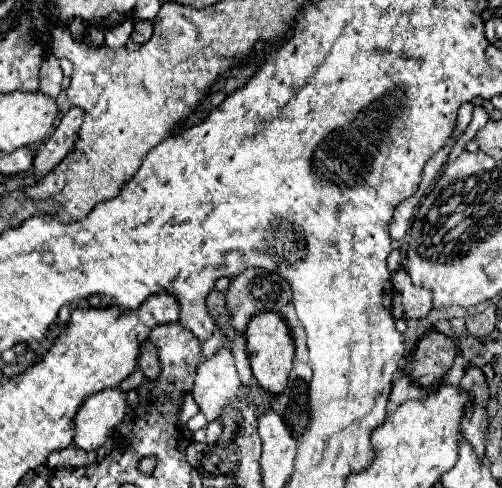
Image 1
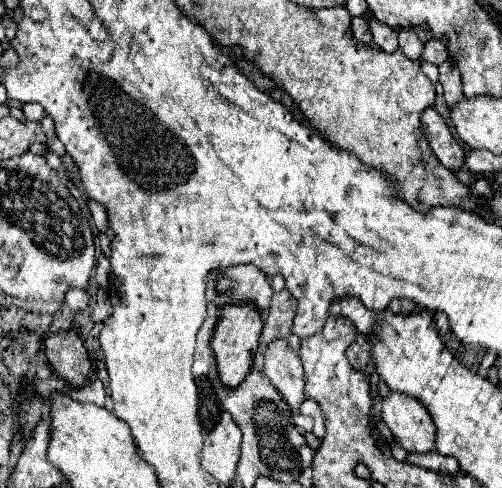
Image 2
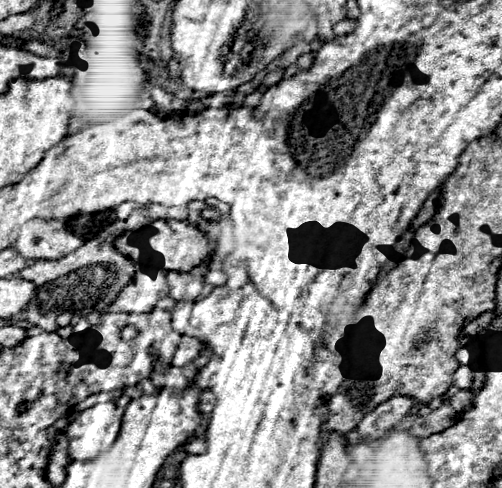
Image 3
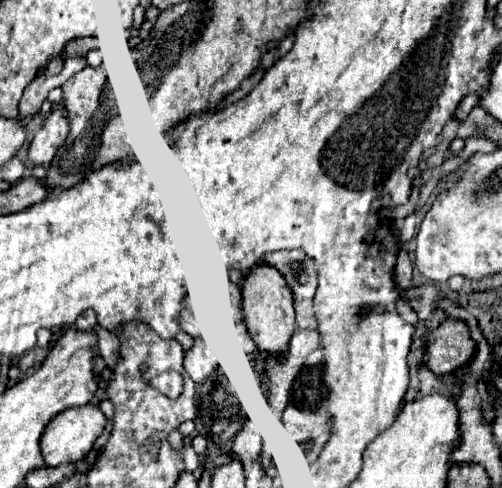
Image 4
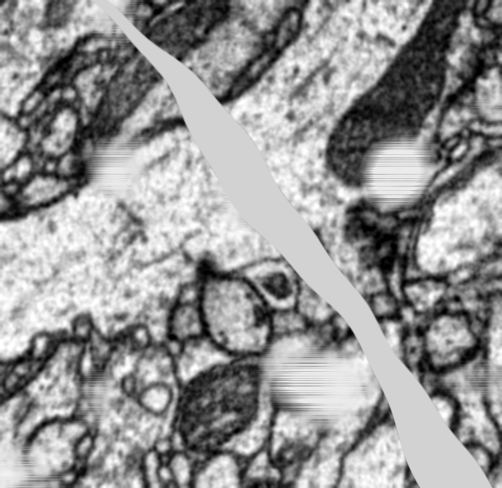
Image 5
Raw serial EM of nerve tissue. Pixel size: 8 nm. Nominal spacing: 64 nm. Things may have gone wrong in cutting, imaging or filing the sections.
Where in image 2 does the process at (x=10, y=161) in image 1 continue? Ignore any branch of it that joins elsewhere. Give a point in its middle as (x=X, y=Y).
(x=478, y=163)

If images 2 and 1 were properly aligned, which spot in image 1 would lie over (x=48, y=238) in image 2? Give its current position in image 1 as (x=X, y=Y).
(x=453, y=238)

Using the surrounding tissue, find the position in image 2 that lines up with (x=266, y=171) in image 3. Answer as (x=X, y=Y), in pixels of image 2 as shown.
(x=181, y=219)

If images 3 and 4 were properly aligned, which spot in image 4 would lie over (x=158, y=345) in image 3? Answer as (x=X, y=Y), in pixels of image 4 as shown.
(x=150, y=357)

